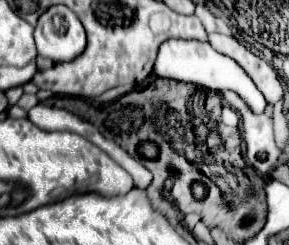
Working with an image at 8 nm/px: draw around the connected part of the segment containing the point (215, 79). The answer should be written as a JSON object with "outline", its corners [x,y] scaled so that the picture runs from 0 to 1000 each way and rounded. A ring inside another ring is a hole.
{"outline":[[[571,163],[550,196],[536,269],[529,269],[529,302],[550,318],[592,318],[612,335],[654,335],[654,343],[682,343],[744,376],[765,367],[806,367],[813,384],[827,384],[848,424],[875,449],[875,465],[910,465],[917,449],[917,400],[903,392],[903,376],[889,367],[889,351],[875,343],[875,327],[862,327],[862,310],[848,310],[848,286],[834,269],[820,269],[806,245],[792,245],[792,229],[765,229],[751,204],[737,204],[737,188],[723,171],[682,171],[682,163]]]}

